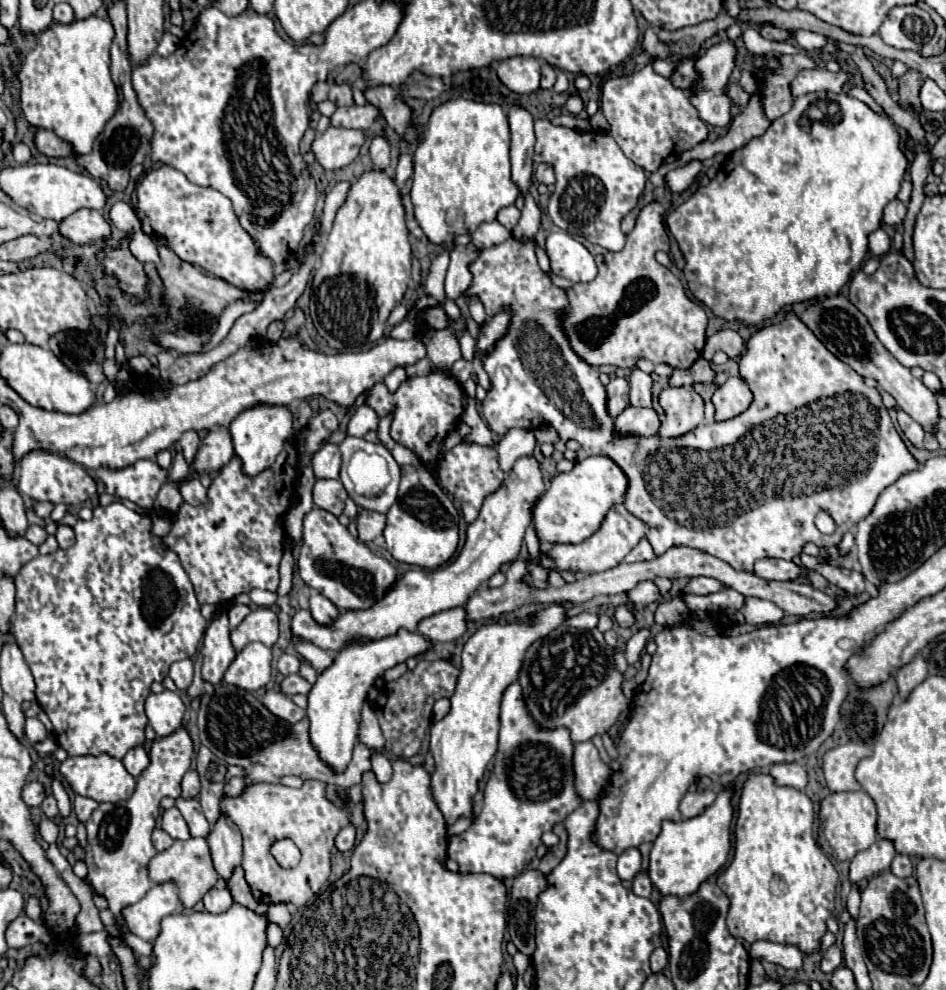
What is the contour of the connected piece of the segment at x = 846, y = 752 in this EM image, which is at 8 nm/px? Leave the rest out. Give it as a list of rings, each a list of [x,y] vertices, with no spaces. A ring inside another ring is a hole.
[[[844,743],[838,745],[824,755],[824,775],[828,781],[828,789],[832,793],[836,791],[856,791],[860,789],[854,771],[860,759],[872,755],[872,749],[864,743]]]

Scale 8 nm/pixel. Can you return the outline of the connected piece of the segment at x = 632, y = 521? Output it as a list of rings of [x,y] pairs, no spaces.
[[[616,505],[608,511],[602,527],[588,537],[586,541],[578,543],[578,545],[570,545],[570,543],[554,543],[550,547],[548,553],[540,553],[540,563],[534,563],[532,559],[528,559],[528,575],[524,575],[524,583],[528,587],[534,589],[546,589],[548,587],[548,575],[550,571],[572,571],[572,573],[598,573],[598,571],[608,571],[612,567],[616,567],[632,547],[638,545],[638,541],[646,535],[646,527],[644,523],[640,523],[640,519],[636,519],[634,515],[630,515],[626,511],[624,505]]]

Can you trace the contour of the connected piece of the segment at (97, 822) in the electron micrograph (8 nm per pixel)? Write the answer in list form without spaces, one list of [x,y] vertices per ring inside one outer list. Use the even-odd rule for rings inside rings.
[[[180,727],[176,733],[172,733],[168,737],[156,739],[150,749],[148,769],[144,769],[144,775],[140,775],[136,779],[134,795],[122,803],[102,803],[92,813],[92,819],[86,823],[88,845],[84,847],[84,853],[86,853],[88,879],[90,879],[92,887],[108,899],[108,905],[112,907],[114,915],[120,915],[120,909],[124,909],[126,905],[140,901],[146,895],[146,891],[152,887],[146,867],[148,867],[148,861],[157,853],[150,837],[152,837],[152,829],[156,825],[156,813],[160,807],[160,799],[162,797],[180,797],[180,781],[182,781],[182,775],[190,769],[192,755],[194,755],[194,745],[192,745],[192,739],[184,727]]]

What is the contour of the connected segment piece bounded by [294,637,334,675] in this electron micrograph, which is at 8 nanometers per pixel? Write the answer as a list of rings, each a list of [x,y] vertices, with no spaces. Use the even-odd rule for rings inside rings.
[[[294,637],[294,643],[296,643],[296,651],[306,659],[310,661],[310,665],[316,669],[316,673],[320,675],[322,671],[326,671],[332,663],[334,663],[334,657],[330,653],[326,653],[324,649],[308,643],[308,641],[302,641],[302,639],[296,639]]]

